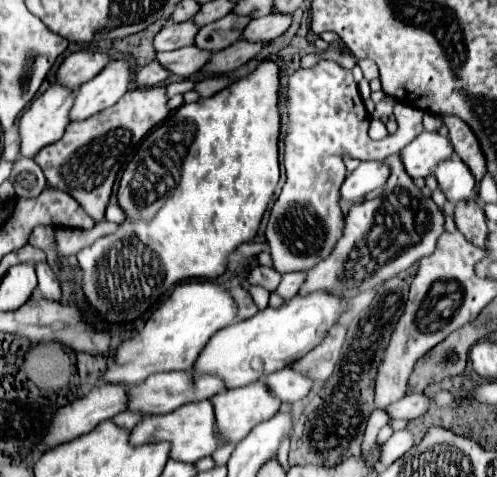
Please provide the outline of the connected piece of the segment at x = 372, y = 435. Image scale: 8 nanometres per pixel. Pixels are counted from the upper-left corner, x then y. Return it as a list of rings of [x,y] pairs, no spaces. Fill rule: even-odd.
[[[375,410],[369,418],[369,424],[367,424],[367,432],[365,432],[365,440],[363,440],[363,450],[371,450],[375,446],[375,438],[377,438],[377,432],[387,424],[391,422],[391,416],[387,416],[385,410]]]

